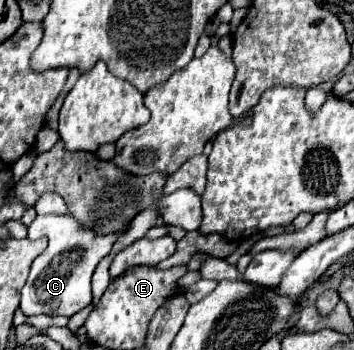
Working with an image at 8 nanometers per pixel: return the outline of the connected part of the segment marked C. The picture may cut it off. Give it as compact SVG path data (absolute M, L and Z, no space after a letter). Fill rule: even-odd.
M70 214L66 216L36 216L28 226L28 238L48 238L48 248L34 260L26 286L22 288L20 310L26 316L72 316L92 302L90 278L104 256L110 254L118 234L98 236L92 230L82 230Z

